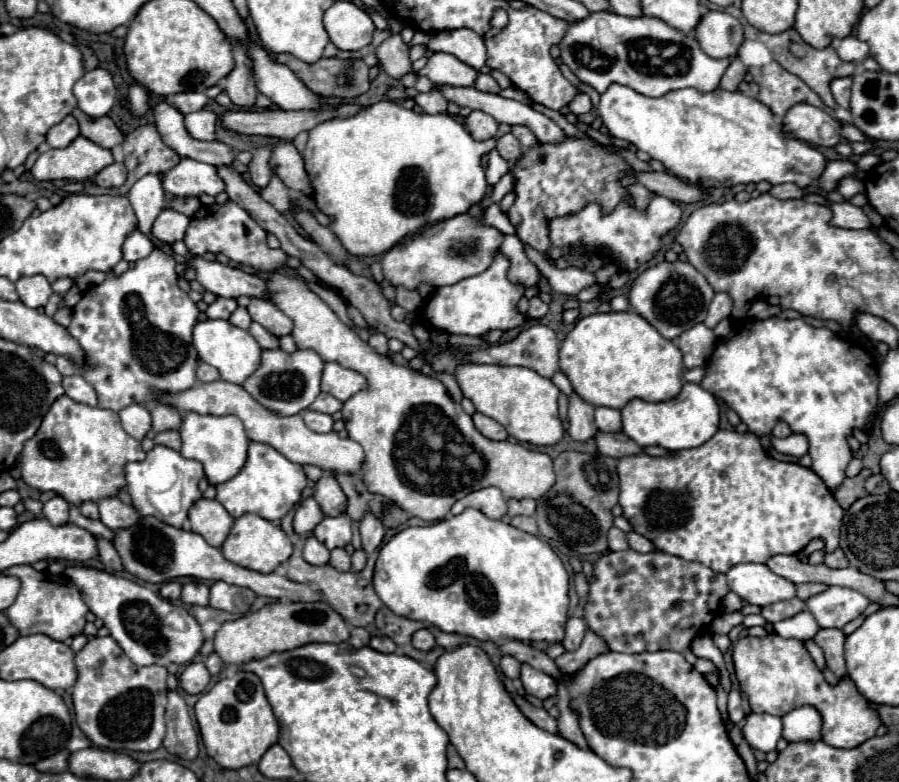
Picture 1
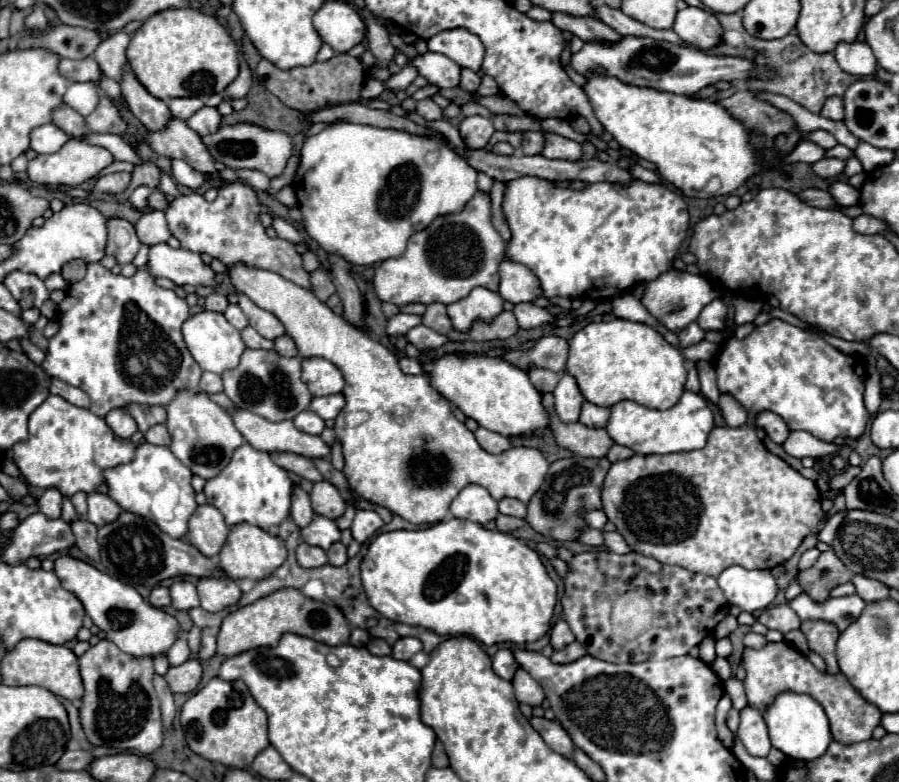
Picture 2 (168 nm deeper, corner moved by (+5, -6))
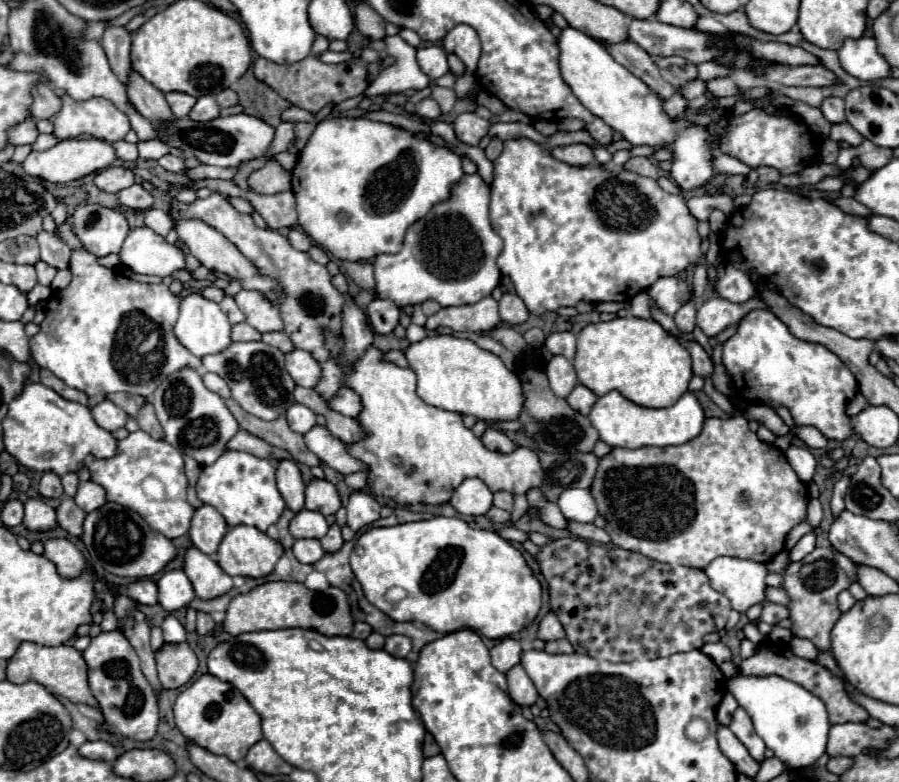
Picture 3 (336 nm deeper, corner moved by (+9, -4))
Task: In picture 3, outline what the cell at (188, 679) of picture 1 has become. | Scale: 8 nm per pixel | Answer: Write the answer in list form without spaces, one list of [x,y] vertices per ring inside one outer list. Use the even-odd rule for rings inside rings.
[[[187,642],[163,644],[155,652],[155,660],[163,688],[181,688],[197,670],[197,656]]]

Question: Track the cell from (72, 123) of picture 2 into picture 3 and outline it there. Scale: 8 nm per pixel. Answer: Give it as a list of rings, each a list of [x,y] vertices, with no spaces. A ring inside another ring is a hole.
[[[37,82],[33,88],[33,104],[31,114],[37,118],[51,118],[61,106],[59,96],[51,90],[47,82]]]

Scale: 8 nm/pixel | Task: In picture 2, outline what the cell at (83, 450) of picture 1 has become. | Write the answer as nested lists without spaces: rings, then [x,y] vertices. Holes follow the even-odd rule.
[[[51,394],[31,414],[29,438],[27,442],[17,442],[13,454],[15,464],[29,486],[41,490],[57,488],[63,496],[71,498],[77,492],[97,492],[97,488],[105,484],[103,470],[131,462],[131,458],[135,458],[135,444],[115,436],[103,418]]]

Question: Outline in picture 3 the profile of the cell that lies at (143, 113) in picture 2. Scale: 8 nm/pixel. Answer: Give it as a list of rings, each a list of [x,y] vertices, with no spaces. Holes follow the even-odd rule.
[[[107,24],[101,46],[105,48],[105,54],[109,58],[109,64],[113,72],[119,76],[119,80],[125,84],[129,70],[131,70],[131,34],[127,32],[125,26],[111,26]]]

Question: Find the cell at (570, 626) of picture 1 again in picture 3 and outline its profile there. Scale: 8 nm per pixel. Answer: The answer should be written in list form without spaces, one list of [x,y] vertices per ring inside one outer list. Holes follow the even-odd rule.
[[[547,612],[539,624],[539,630],[537,630],[537,636],[545,642],[549,640],[559,640],[559,638],[565,638],[565,632],[563,632],[563,626],[559,624],[557,616],[553,612]]]

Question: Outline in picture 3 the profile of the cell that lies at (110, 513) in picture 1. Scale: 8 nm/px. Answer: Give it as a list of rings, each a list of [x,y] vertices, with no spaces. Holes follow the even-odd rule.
[[[93,480],[81,482],[79,488],[77,488],[77,494],[75,494],[75,502],[85,512],[91,512],[91,510],[95,510],[95,508],[105,504],[105,490],[103,490],[103,486],[99,486]]]

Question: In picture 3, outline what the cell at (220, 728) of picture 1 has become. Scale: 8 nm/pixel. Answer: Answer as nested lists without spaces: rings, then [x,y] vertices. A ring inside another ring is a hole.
[[[203,674],[191,686],[187,686],[177,696],[173,712],[175,712],[175,724],[187,740],[195,742],[197,746],[213,754],[223,754],[233,762],[243,760],[247,750],[263,738],[261,718],[253,710],[253,706],[245,700],[245,696],[231,684],[211,674]]]

